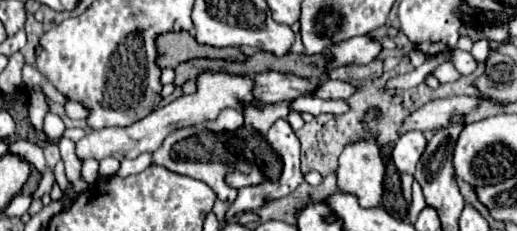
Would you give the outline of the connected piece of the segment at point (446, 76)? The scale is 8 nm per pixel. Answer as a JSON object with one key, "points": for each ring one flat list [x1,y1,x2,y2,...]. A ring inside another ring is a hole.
{"points":[[442,62,440,66,436,66,430,74,434,74,440,84,446,84,446,82,454,82,458,80,458,70,452,66,452,62]]}

